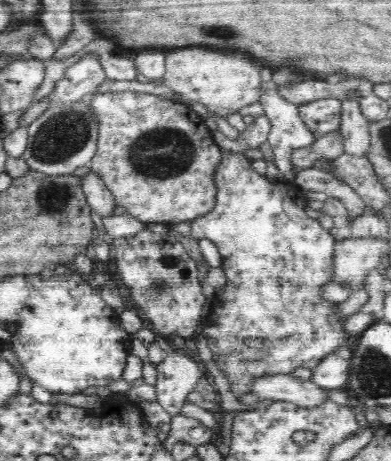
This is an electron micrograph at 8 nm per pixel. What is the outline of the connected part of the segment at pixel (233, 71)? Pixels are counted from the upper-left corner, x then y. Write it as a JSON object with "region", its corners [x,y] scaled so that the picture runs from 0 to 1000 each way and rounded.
{"region":[[[473,104],[473,108],[448,108],[422,126],[427,148],[414,178],[442,193],[453,208],[512,221],[560,254],[578,254],[609,243],[624,230],[657,221],[670,200],[665,152],[673,145],[627,117]]]}

